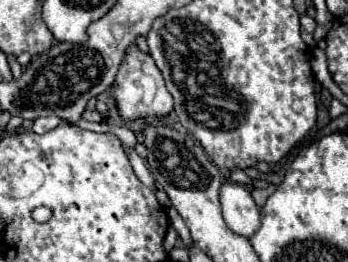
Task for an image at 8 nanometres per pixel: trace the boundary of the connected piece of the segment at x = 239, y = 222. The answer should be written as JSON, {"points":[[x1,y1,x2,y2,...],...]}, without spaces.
{"points":[[223,183,221,187,223,219,229,229,241,237,251,237,259,227,259,209,251,193,239,183]]}

